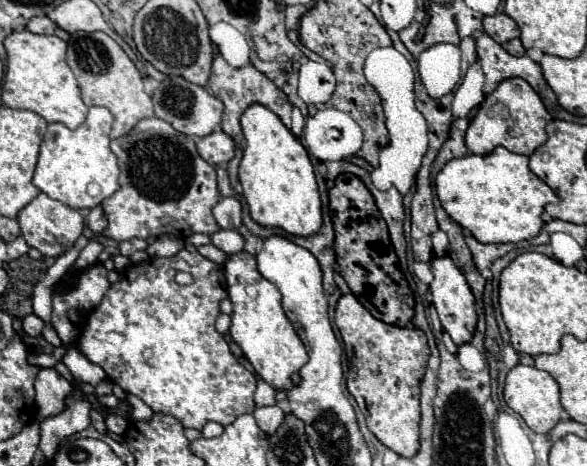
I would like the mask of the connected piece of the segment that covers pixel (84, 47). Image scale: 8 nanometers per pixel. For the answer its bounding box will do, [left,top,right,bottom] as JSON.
[68,31,154,139]

